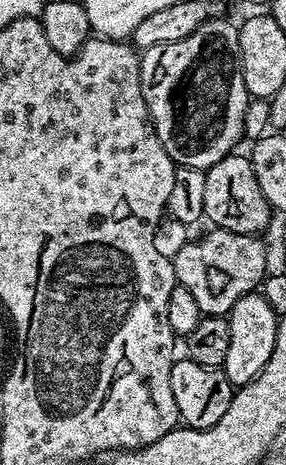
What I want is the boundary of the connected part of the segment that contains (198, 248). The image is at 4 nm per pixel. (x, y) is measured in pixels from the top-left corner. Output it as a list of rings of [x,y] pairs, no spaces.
[[[211,230],[200,240],[191,240],[173,252],[178,287],[189,290],[203,316],[227,316],[231,307],[248,292],[256,291],[268,275],[267,248],[259,236]]]

